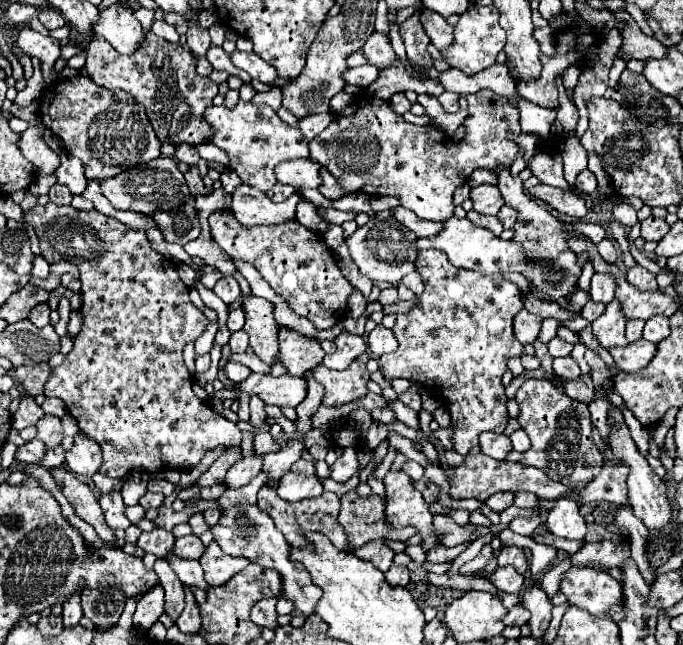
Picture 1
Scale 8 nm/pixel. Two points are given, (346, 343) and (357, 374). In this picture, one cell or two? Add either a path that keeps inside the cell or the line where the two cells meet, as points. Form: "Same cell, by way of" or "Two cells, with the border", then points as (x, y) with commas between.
Two cells, with the border (323, 364), (328, 369), (344, 371), (358, 357), (361, 357), (368, 351)

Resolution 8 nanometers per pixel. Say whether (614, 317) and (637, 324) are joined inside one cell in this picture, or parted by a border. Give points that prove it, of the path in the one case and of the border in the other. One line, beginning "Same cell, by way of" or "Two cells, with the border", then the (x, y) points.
Two cells, with the border (627, 320), (625, 326), (625, 336), (629, 342)

